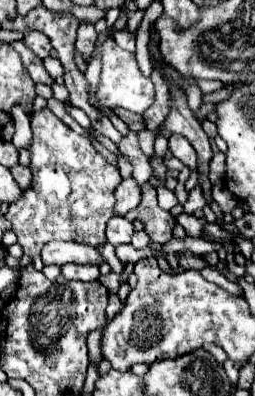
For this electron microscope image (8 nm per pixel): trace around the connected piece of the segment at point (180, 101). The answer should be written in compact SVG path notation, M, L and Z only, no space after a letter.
M170 89L170 95L172 95L174 103L172 103L170 115L164 121L164 127L170 133L178 133L178 135L186 137L192 143L192 147L196 149L196 153L198 153L198 173L200 173L200 181L204 185L204 195L208 197L210 189L212 189L212 185L208 181L208 163L212 159L210 141L208 141L206 133L202 131L196 115L186 105L186 95L178 89Z

